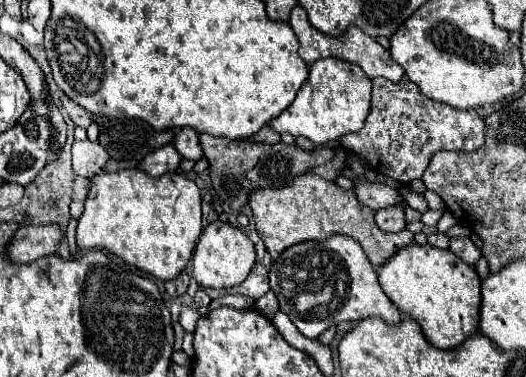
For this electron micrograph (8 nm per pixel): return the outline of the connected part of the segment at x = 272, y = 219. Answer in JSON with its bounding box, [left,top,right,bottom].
[250,174,414,266]

